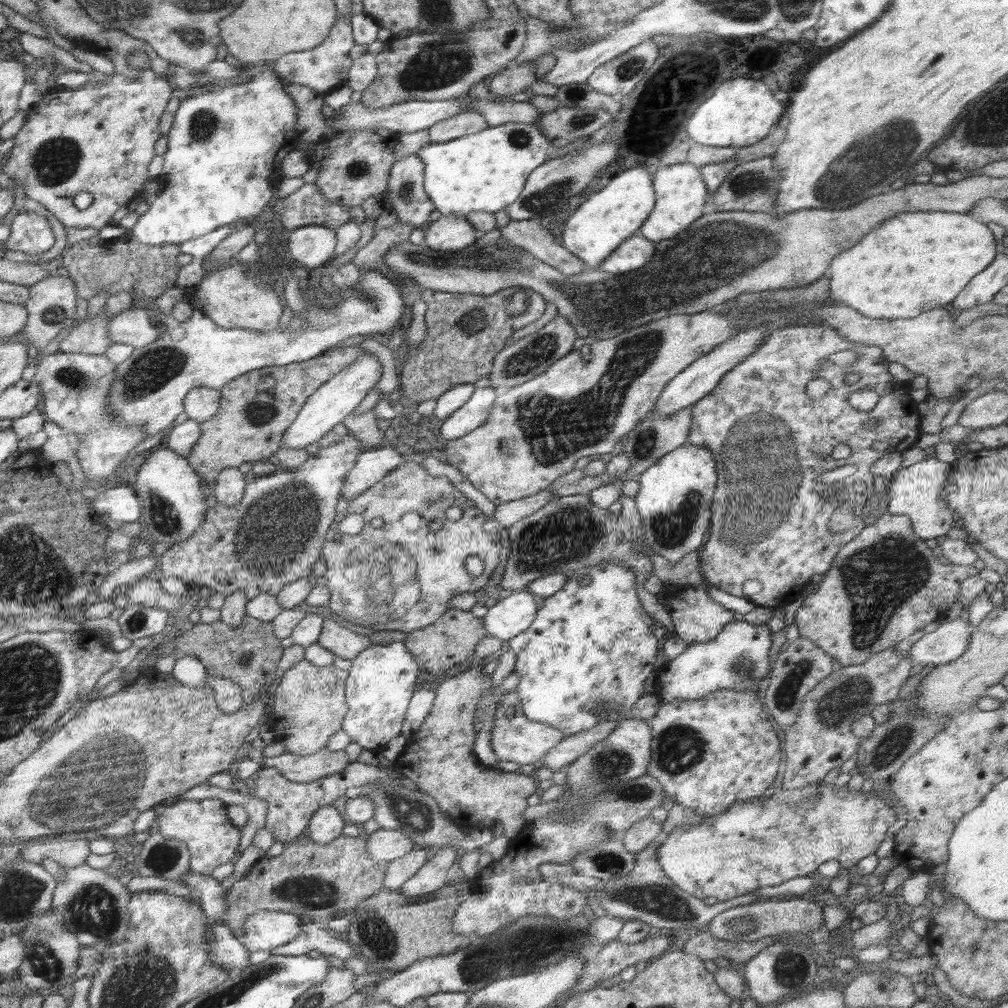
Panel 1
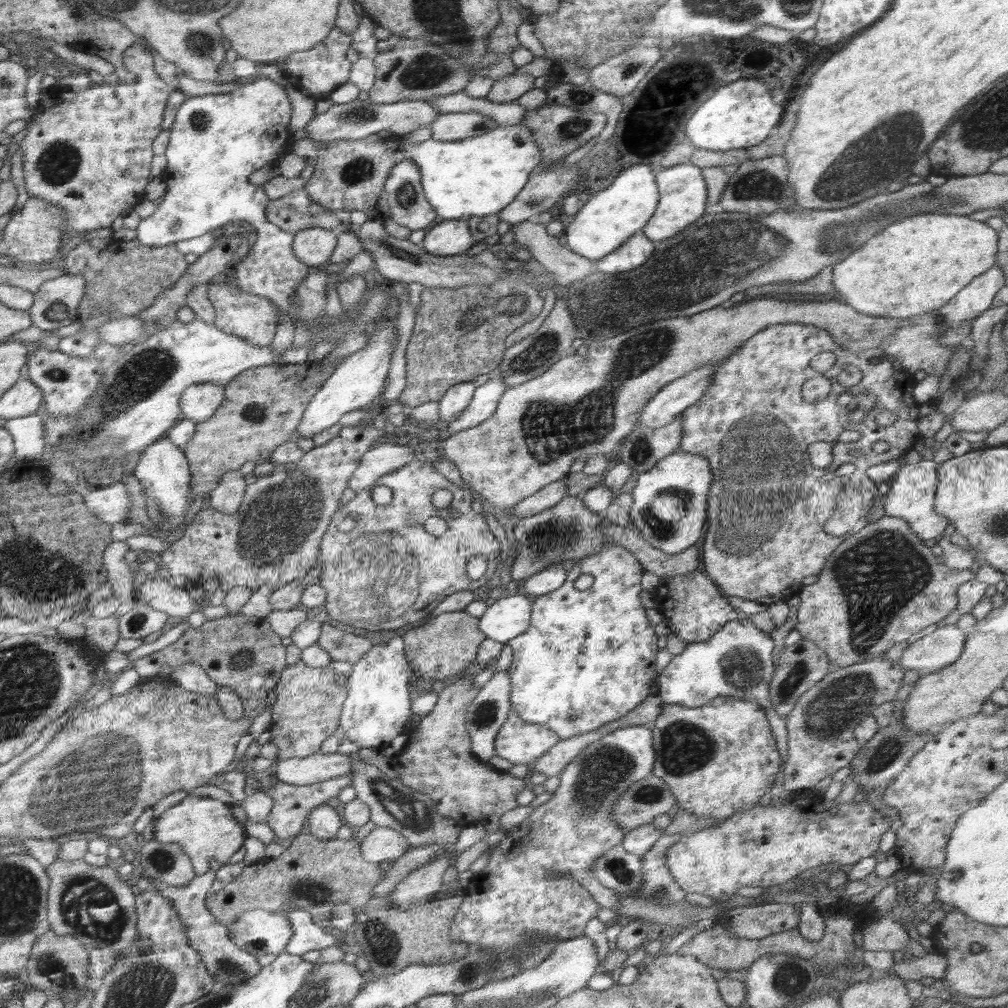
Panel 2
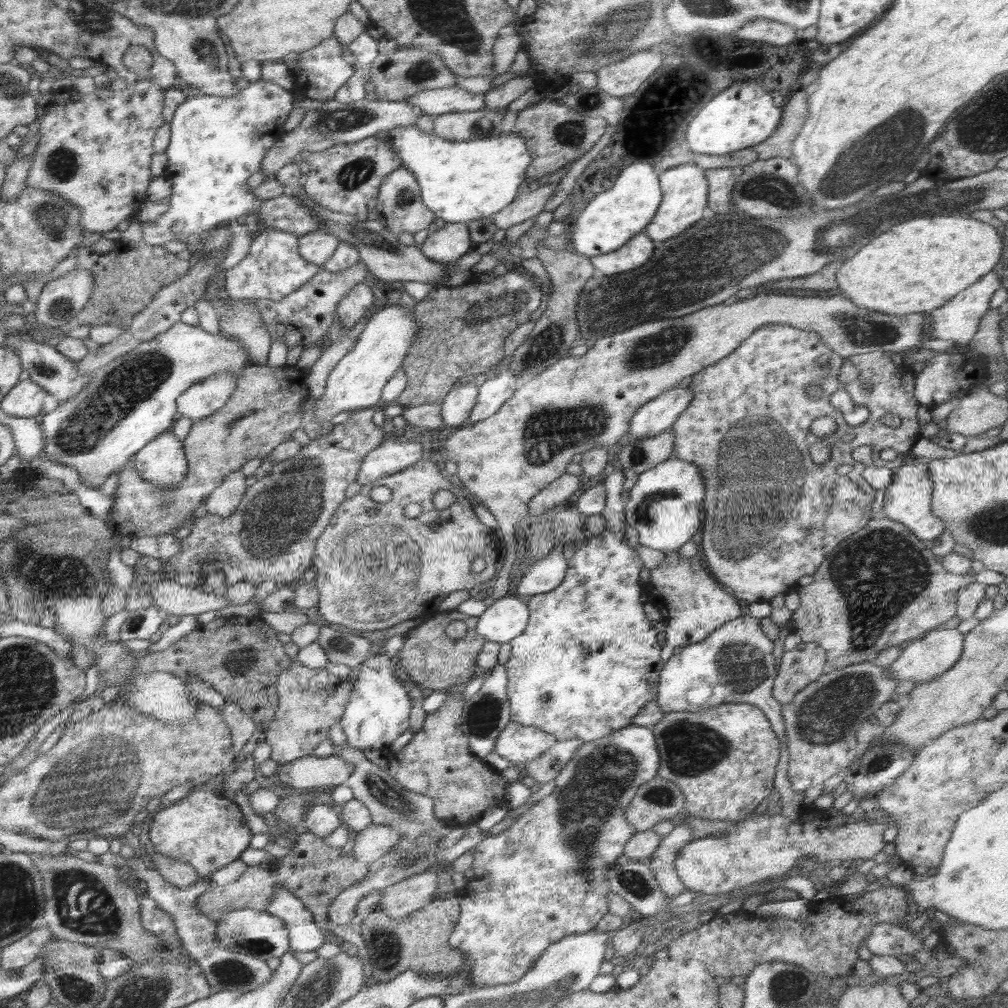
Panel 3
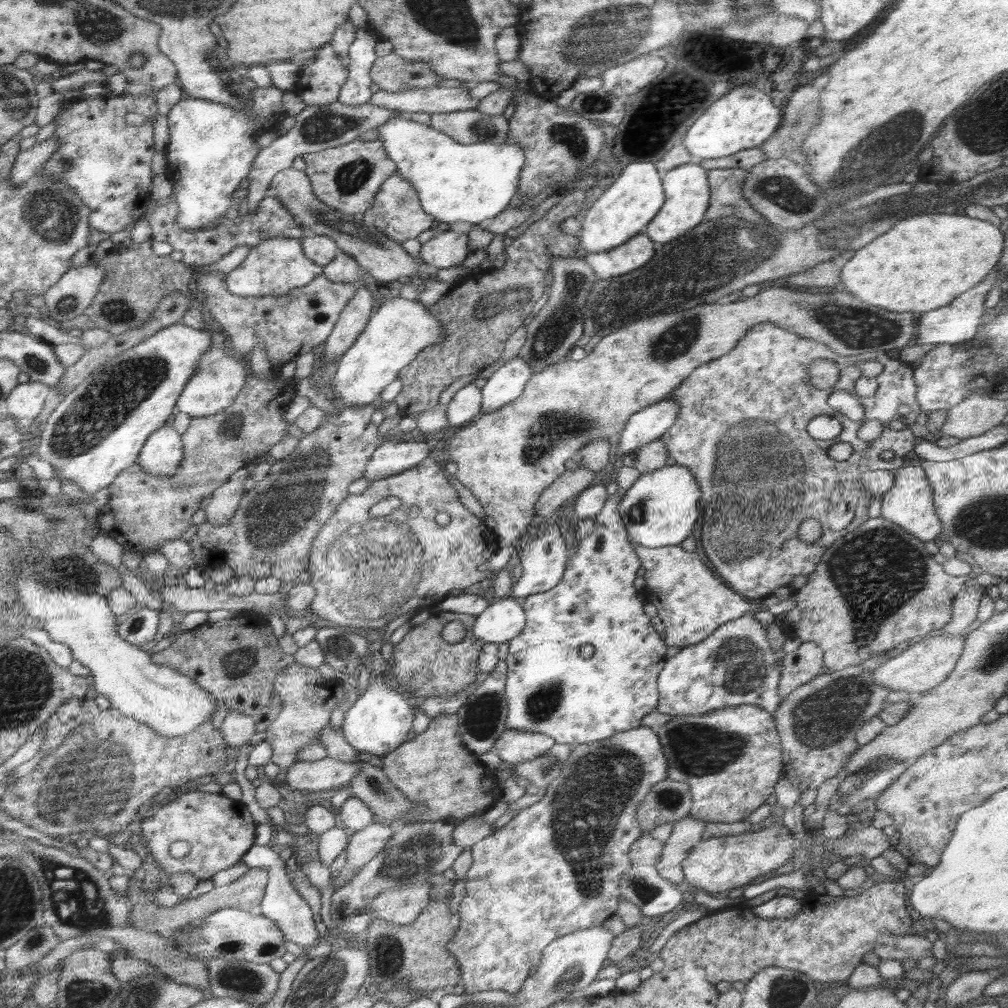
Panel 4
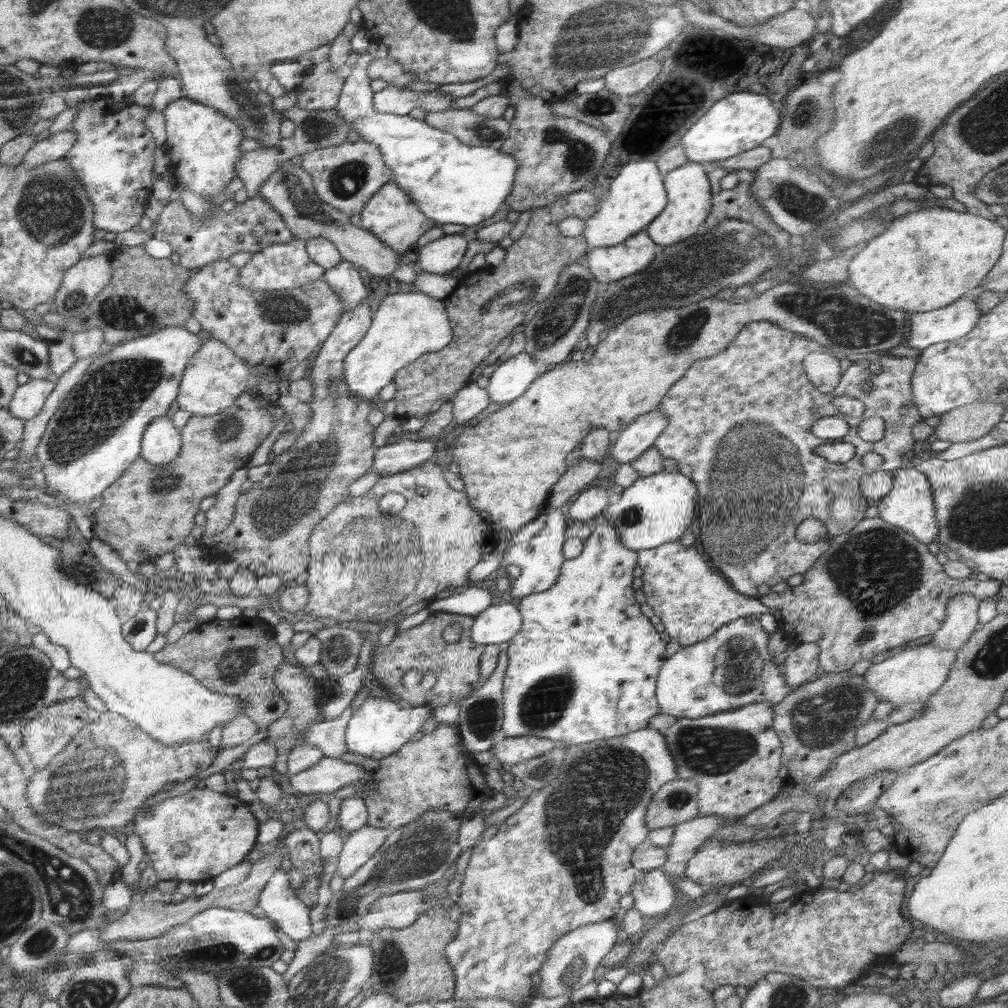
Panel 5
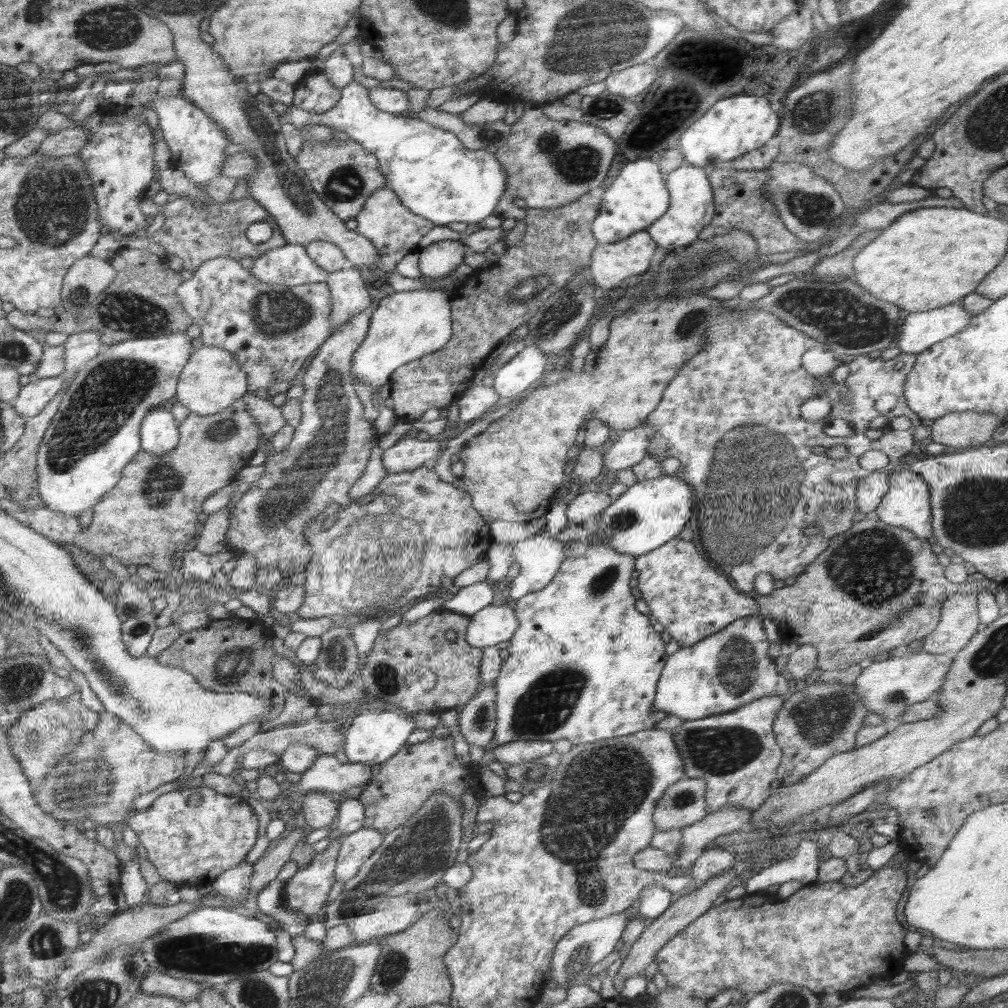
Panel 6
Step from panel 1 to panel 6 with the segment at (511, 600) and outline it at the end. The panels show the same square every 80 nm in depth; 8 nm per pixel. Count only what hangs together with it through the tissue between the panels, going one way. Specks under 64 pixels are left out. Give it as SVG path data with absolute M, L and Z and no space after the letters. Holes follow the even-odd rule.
M490 603L486 608L470 615L466 630L466 643L482 650L510 641L519 626L518 617L510 606Z

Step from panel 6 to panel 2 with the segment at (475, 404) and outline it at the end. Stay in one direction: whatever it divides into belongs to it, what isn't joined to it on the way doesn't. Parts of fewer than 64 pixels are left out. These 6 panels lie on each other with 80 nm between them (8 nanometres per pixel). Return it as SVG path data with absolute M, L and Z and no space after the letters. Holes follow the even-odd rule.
M468 381L447 389L444 396L438 401L439 420L448 424L462 415L464 408L470 404L476 387L475 381Z

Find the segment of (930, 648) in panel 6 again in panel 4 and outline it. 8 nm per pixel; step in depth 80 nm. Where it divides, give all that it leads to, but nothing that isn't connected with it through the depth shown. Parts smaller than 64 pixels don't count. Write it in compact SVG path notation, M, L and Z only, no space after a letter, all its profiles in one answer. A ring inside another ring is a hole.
M975 585L961 590L953 600L952 619L942 628L941 635L948 637L966 636L966 628L976 621L984 587Z

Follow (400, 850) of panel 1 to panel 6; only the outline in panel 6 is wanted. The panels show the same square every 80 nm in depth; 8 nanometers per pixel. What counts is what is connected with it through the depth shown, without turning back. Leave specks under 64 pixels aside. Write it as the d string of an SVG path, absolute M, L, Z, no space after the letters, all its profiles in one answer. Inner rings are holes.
M363 827L342 838L342 848L337 860L337 879L344 883L358 874L361 864L381 846L384 833L378 829Z

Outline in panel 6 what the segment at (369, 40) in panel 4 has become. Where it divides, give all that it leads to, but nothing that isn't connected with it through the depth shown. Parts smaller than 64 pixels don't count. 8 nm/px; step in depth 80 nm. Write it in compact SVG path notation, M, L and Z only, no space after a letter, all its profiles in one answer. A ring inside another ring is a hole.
M354 81L341 89L340 102L337 106L318 114L308 112L292 104L284 113L278 113L282 122L291 122L296 129L304 128L305 124L324 124L348 134L362 148L370 150L381 162L381 169L386 176L387 186L401 198L406 209L431 220L435 225L446 225L450 222L466 222L477 224L491 216L506 190L506 169L498 163L498 158L488 151L472 151L466 149L452 132L447 132L431 125L429 121L411 117L400 117L394 113L384 113L378 109L370 97L369 89Z

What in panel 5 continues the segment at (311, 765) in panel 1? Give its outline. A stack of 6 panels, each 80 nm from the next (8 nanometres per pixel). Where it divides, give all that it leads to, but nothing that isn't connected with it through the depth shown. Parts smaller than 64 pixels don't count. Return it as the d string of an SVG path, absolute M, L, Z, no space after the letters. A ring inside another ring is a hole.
M324 756L317 764L289 776L289 780L297 792L329 797L344 786L357 785L367 774L364 766Z

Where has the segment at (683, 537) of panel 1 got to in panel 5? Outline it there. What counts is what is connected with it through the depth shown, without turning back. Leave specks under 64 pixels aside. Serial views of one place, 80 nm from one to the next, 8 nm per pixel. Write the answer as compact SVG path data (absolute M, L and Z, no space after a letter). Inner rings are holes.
M662 470L625 488L620 500L607 506L607 517L624 548L640 551L680 540L694 520L697 486L681 472Z

